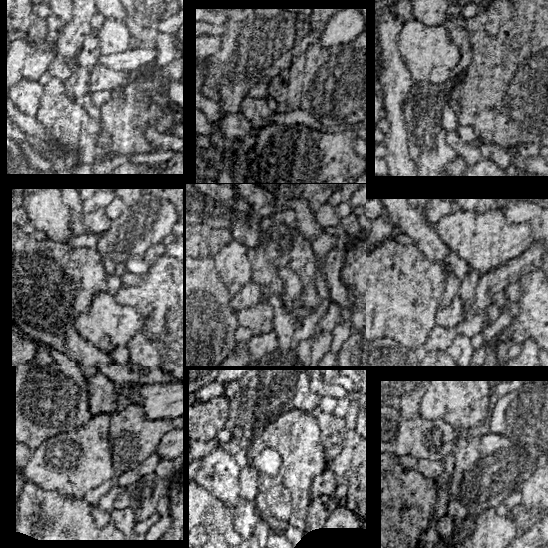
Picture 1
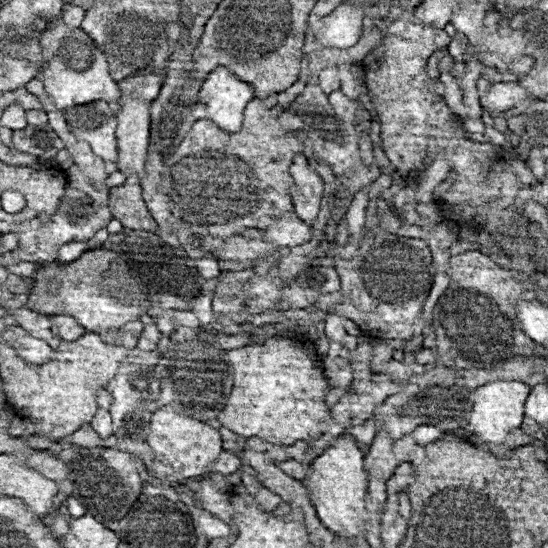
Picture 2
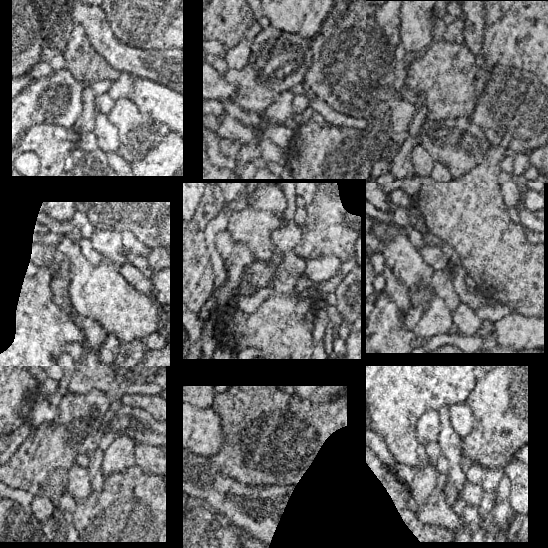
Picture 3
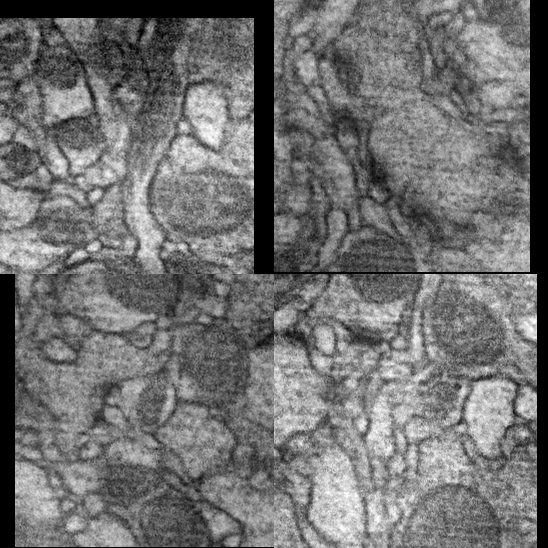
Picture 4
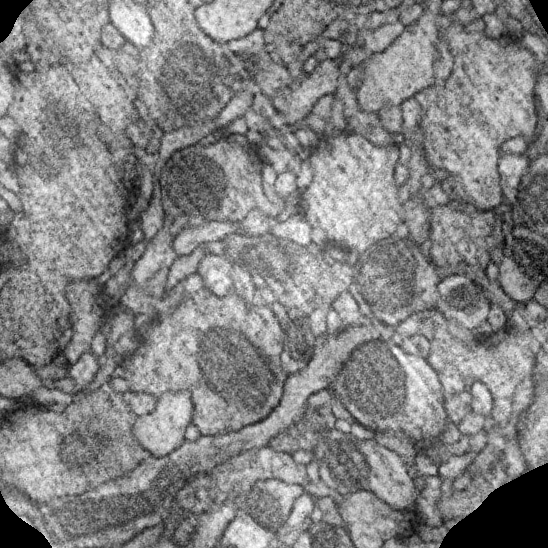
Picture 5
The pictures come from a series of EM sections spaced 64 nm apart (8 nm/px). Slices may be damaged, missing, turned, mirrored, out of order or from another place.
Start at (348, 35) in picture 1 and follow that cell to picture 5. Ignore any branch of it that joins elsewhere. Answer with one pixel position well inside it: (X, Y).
(133, 21)

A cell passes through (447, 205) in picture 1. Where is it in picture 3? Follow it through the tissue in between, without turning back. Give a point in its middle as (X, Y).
(214, 106)

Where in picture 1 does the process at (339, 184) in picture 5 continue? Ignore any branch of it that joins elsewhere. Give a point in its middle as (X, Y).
(399, 291)

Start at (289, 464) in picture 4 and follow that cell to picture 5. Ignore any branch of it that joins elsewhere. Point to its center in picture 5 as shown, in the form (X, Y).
(390, 117)

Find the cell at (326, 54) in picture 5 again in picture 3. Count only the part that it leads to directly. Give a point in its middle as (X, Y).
(158, 258)

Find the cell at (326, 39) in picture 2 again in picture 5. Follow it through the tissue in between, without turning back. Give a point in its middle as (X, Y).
(14, 376)

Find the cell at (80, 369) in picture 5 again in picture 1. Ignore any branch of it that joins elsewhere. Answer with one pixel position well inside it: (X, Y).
(97, 221)

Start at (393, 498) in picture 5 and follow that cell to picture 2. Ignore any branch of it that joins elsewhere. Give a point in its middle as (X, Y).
(79, 218)

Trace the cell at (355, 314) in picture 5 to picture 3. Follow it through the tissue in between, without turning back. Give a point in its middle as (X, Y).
(16, 528)

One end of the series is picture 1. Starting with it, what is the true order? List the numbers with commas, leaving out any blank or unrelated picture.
1, 2, 3, 4, 5

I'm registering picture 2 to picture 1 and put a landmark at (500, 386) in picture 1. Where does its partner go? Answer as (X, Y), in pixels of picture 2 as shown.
(187, 489)

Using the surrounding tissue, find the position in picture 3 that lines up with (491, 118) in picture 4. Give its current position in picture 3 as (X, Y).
(339, 331)

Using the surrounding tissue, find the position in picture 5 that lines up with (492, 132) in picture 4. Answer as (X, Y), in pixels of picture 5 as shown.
(16, 183)

